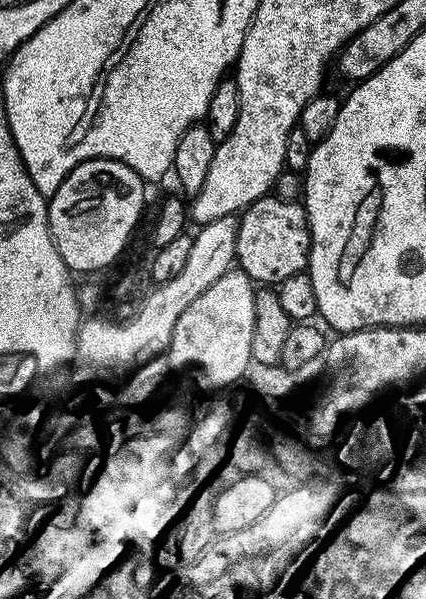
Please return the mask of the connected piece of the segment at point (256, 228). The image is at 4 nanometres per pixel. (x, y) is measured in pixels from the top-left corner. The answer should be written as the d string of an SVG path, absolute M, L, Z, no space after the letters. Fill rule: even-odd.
M274 196L256 199L243 209L236 231L237 268L262 287L276 287L288 275L307 272L310 263L310 224L305 204Z

